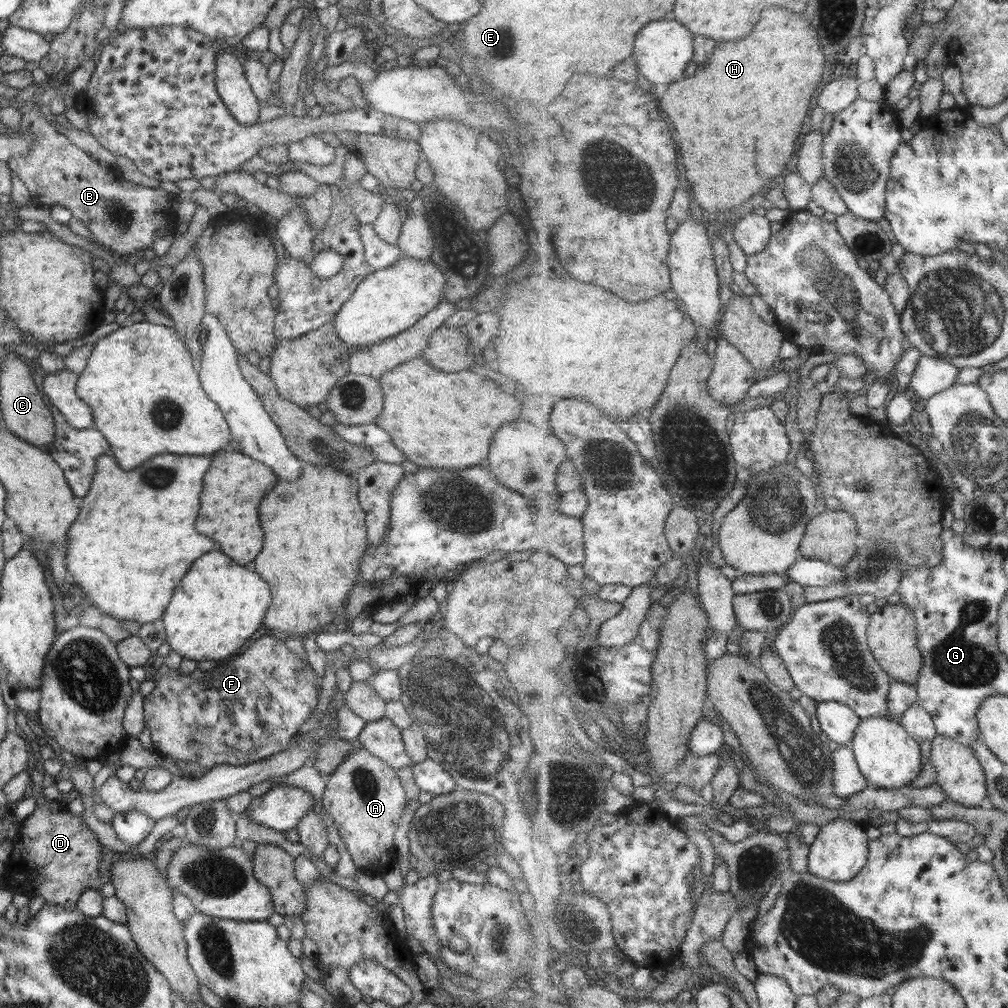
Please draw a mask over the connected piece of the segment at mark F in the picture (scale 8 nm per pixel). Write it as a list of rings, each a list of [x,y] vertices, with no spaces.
[[[271,633],[269,635],[263,634],[243,654],[220,661],[211,669],[200,671],[196,668],[194,671],[185,674],[181,673],[178,669],[169,669],[161,666],[161,669],[157,670],[152,676],[152,680],[154,680],[153,690],[146,697],[143,697],[142,713],[144,724],[150,729],[150,739],[152,740],[155,752],[165,757],[166,760],[175,761],[179,765],[182,762],[191,761],[193,764],[197,764],[197,768],[204,768],[208,771],[221,764],[233,766],[251,764],[287,749],[287,742],[289,742],[290,738],[299,730],[299,726],[309,718],[309,714],[317,706],[317,690],[321,678],[317,678],[309,661],[299,659],[297,655],[294,655],[293,652],[285,647],[284,636]]]

